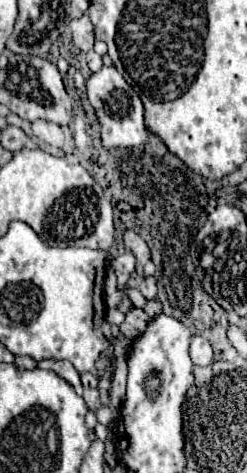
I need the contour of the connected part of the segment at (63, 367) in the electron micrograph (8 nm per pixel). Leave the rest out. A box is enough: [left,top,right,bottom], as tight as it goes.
[38,359,82,393]

